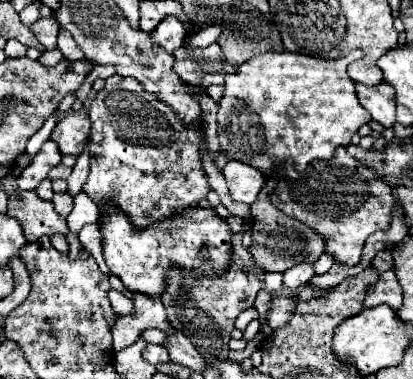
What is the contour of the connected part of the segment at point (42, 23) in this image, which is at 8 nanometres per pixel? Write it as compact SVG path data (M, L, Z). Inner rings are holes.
M53 16L49 18L39 18L35 24L29 26L29 30L37 36L37 40L47 48L47 50L55 50L57 48L57 30L59 30L59 24L55 22Z

